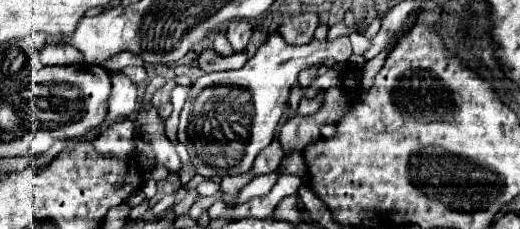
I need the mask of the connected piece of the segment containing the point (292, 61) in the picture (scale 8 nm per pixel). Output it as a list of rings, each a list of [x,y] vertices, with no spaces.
[[[271,33],[241,69],[199,77],[185,101],[177,131],[177,139],[187,147],[195,173],[207,179],[247,173],[259,151],[273,141],[275,127],[287,107],[293,85],[299,81],[299,73],[313,67],[319,69],[327,59],[347,61],[351,55],[353,49],[347,35],[333,41],[313,39],[307,45],[293,47],[279,33]]]

